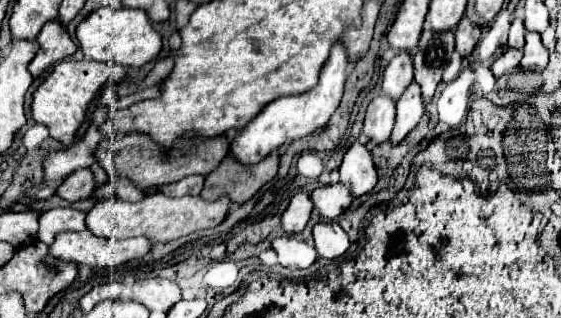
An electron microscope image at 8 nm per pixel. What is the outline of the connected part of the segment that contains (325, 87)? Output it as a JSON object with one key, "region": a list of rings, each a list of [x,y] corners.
{"region":[[[341,39],[335,41],[331,47],[331,55],[319,73],[319,83],[301,95],[285,95],[285,97],[279,97],[279,99],[271,101],[269,105],[265,105],[261,109],[261,113],[257,115],[257,119],[253,117],[245,125],[245,129],[241,133],[237,133],[237,139],[233,139],[233,143],[231,143],[231,153],[237,155],[241,159],[241,163],[259,163],[265,155],[279,149],[287,139],[289,141],[301,139],[301,137],[311,135],[311,133],[319,131],[321,127],[325,127],[325,123],[331,119],[333,111],[337,109],[337,105],[341,101],[351,65],[353,63],[349,63],[347,47],[341,43]]]}

